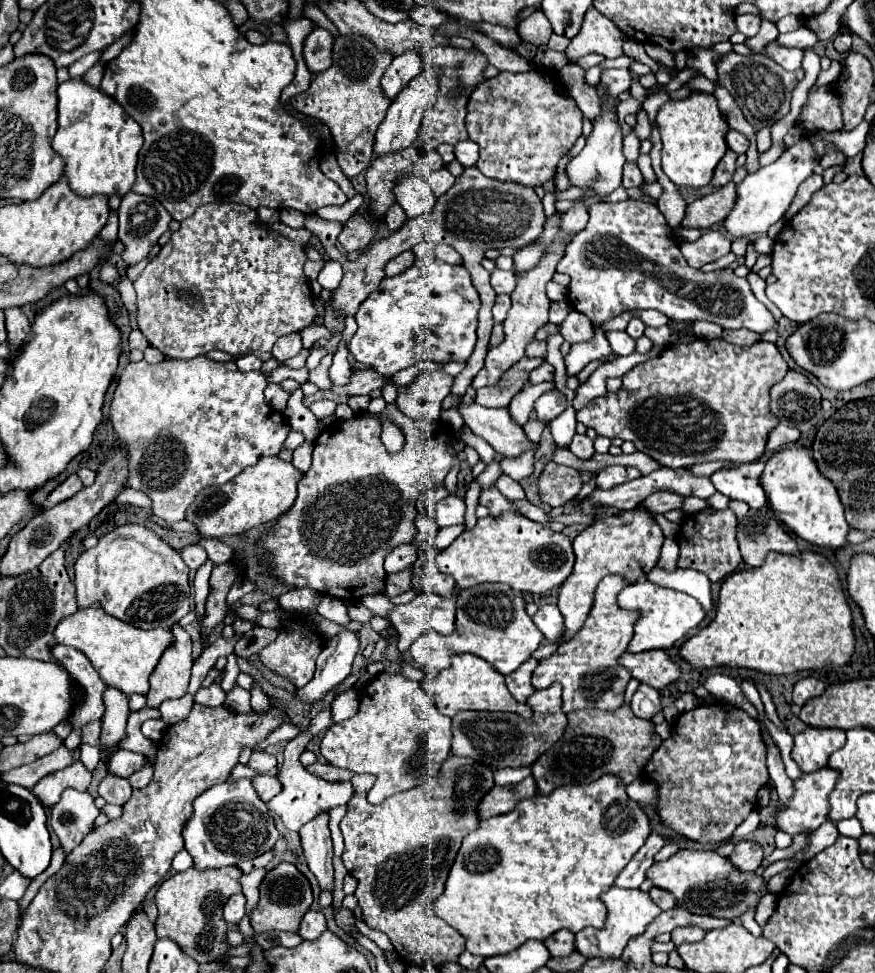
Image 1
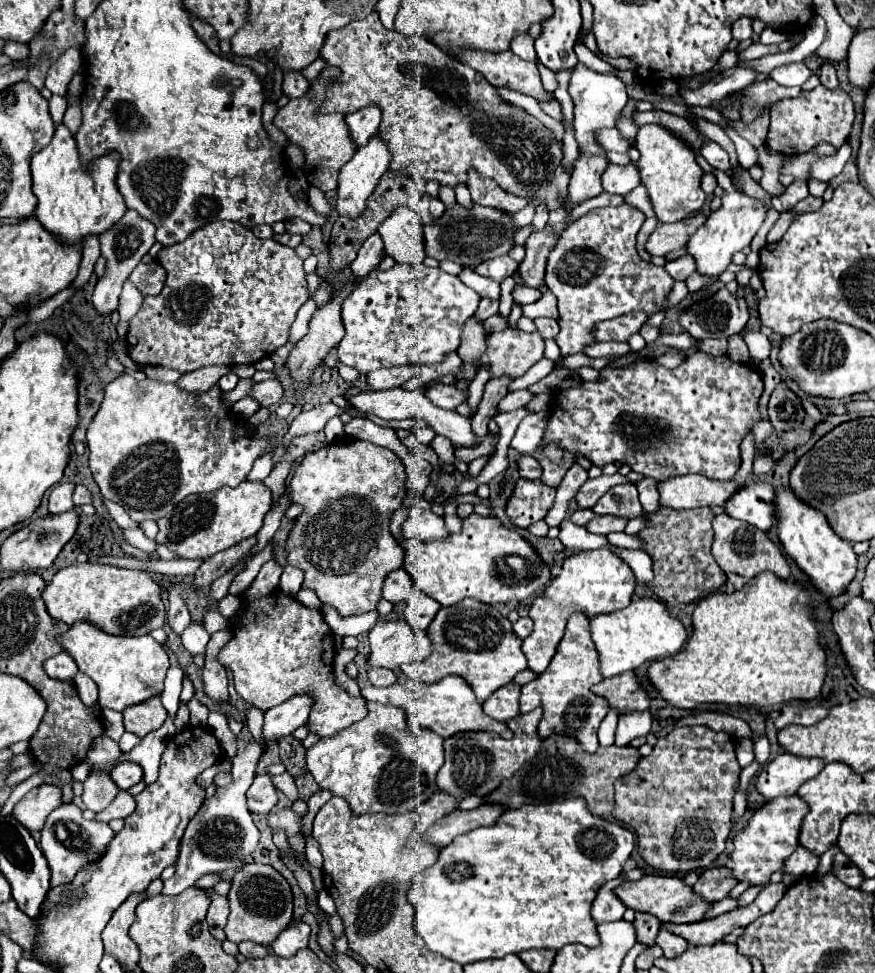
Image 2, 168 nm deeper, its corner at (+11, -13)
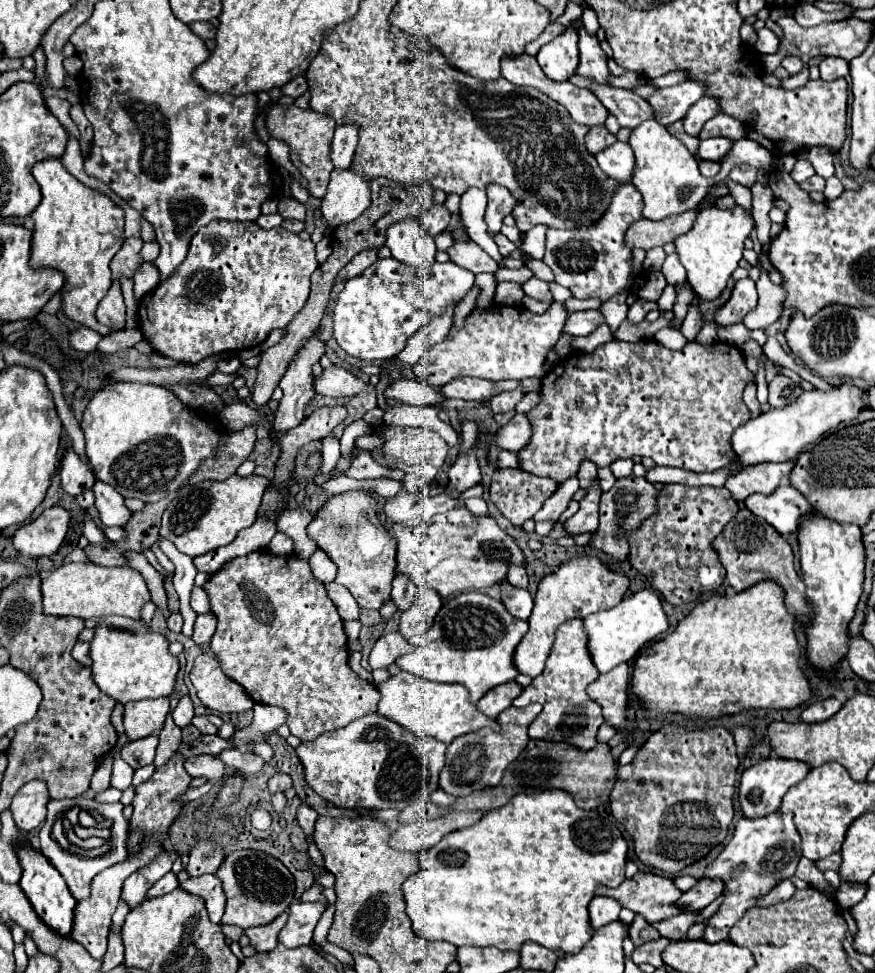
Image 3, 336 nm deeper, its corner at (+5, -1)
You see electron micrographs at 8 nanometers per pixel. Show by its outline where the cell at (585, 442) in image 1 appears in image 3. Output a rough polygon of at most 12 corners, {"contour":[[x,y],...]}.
{"contour":[[570,477],[536,513],[534,521],[556,523],[578,489]]}

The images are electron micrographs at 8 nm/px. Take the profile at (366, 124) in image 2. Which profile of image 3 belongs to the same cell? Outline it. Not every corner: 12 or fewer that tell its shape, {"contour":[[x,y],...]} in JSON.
{"contour":[[336,127],[330,161],[334,169],[350,167],[358,127]]}

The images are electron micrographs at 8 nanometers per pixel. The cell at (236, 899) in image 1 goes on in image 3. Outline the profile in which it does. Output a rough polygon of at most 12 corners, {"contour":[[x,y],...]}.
{"contour":[[216,875],[180,881],[178,887],[204,899],[212,923],[224,915],[226,895]]}

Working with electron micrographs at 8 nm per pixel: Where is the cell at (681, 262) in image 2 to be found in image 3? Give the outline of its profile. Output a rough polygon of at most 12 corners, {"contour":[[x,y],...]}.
{"contour":[[676,253],[664,259],[662,273],[668,285],[686,281],[686,269]]}

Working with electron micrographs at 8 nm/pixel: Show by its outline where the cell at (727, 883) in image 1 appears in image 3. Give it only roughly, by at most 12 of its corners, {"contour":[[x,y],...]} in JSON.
{"contour":[[636,873],[596,889],[656,923],[680,913],[672,879]]}

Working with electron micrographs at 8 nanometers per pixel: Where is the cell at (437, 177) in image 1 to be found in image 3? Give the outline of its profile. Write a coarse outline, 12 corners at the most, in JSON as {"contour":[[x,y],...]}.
{"contour":[[432,205],[422,229],[430,237],[448,227],[450,213],[444,205]]}

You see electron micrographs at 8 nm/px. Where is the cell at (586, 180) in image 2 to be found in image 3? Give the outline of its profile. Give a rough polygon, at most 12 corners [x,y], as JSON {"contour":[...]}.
{"contour":[[596,125],[586,135],[592,155],[616,141],[604,125]]}

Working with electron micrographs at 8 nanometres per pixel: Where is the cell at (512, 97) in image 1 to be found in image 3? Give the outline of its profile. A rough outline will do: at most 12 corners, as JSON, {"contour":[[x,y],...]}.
{"contour":[[488,185],[484,221],[488,233],[500,233],[516,199],[500,185]]}

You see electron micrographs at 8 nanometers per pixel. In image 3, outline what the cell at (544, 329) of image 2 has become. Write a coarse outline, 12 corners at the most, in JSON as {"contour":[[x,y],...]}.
{"contour":[[538,277],[528,279],[524,293],[538,299],[550,301],[552,295],[548,283]]}

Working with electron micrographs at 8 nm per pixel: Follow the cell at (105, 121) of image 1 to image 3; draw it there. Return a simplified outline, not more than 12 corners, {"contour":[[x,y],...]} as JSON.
{"contour":[[32,169],[30,267],[64,275],[62,311],[94,317],[112,285],[124,211],[64,171]]}

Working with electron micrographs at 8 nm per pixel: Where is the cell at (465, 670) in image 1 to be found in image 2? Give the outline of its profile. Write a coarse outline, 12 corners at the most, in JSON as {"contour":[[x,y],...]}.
{"contour":[[410,679],[362,697],[408,709],[412,729],[444,739],[460,731],[494,731],[466,679],[434,685]]}

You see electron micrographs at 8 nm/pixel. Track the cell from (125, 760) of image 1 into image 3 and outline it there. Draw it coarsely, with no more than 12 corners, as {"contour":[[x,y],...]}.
{"contour":[[158,735],[130,741],[122,759],[132,769],[154,761]]}

